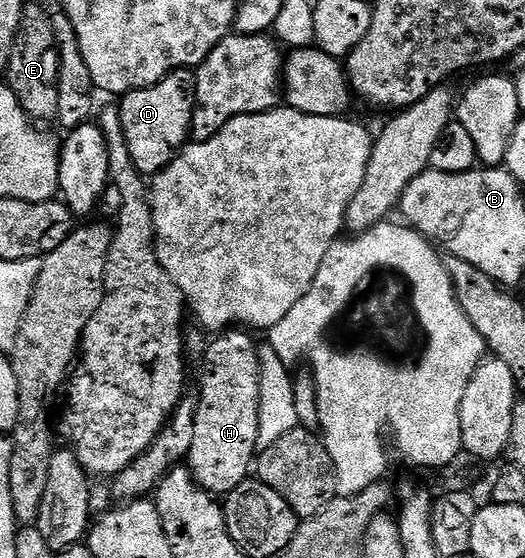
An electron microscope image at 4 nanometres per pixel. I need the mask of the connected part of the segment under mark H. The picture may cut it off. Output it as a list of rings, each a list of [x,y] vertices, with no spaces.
[[[233,327],[213,336],[204,350],[204,382],[196,401],[194,444],[186,467],[200,487],[213,495],[227,495],[249,480],[258,456],[260,345],[251,336],[255,337],[243,328]]]

